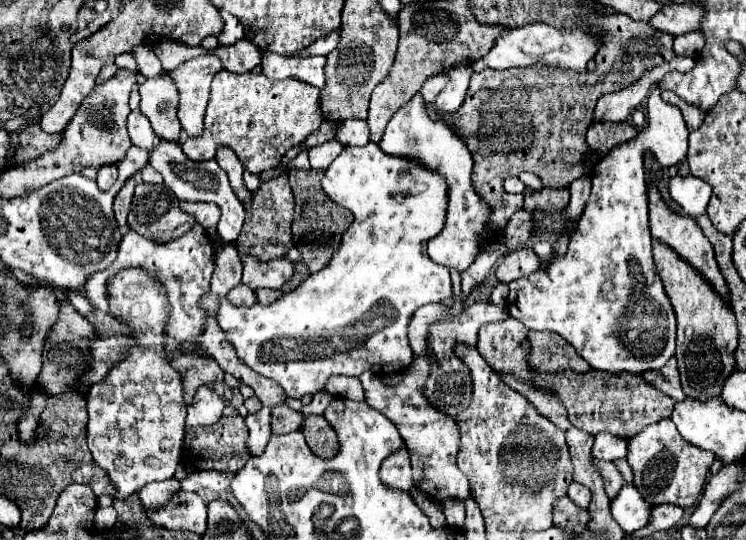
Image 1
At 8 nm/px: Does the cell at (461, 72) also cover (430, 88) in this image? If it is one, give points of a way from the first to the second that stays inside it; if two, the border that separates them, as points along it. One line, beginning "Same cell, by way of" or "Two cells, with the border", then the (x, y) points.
Two cells, with the border (434, 103), (438, 94), (441, 93), (450, 81), (448, 74)

